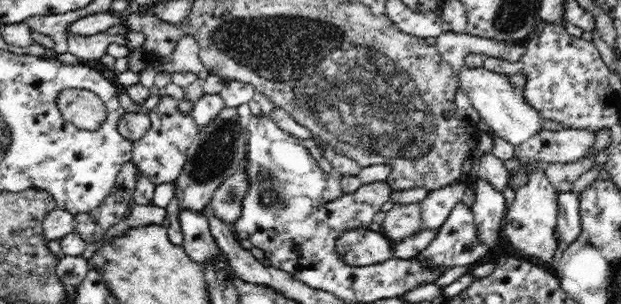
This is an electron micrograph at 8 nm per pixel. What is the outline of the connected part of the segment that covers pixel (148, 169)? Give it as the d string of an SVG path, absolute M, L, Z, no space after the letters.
M160 96L160 102L155 109L147 113L152 126L141 139L133 141L132 151L132 162L154 184L171 183L181 175L183 166L187 161L189 146L200 130L191 114L179 111L177 98Z

